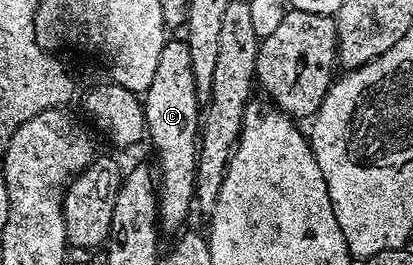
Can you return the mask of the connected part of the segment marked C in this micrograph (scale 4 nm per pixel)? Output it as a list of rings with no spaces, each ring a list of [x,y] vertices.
[[[165,40],[162,56],[158,58],[158,67],[154,70],[154,79],[143,93],[142,102],[146,137],[148,141],[152,140],[152,145],[156,148],[154,165],[158,170],[158,225],[165,234],[175,234],[185,228],[192,206],[202,112],[202,102],[194,87],[194,66],[190,64],[187,40]]]

